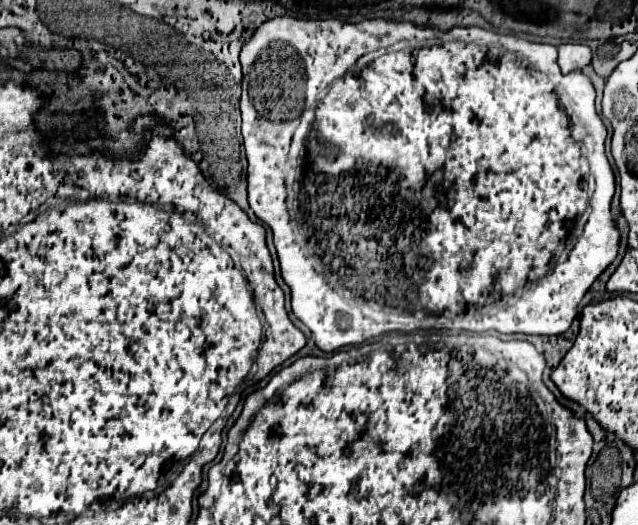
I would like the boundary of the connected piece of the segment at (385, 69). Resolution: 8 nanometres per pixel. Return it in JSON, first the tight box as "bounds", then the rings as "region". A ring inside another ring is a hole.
{"bounds":[241,17,619,353],"region":[[[275,17],[263,23],[263,27],[259,27],[253,33],[251,41],[243,45],[241,65],[243,65],[241,117],[243,117],[243,145],[249,161],[247,167],[249,205],[255,211],[255,215],[273,229],[273,241],[279,255],[281,275],[285,283],[291,287],[293,313],[309,327],[313,341],[321,351],[333,353],[345,345],[359,345],[387,331],[409,333],[419,330],[451,329],[451,331],[483,333],[495,329],[501,333],[561,335],[571,327],[571,321],[577,315],[579,301],[583,299],[591,283],[601,275],[601,271],[615,259],[619,247],[619,231],[611,217],[615,177],[605,157],[607,129],[599,119],[599,115],[595,113],[595,89],[581,71],[561,75],[557,67],[557,47],[531,43],[515,35],[497,35],[481,27],[453,27],[447,33],[439,33],[429,27],[417,27],[413,23],[387,19],[345,23],[339,19],[305,21],[293,17]],[[307,95],[312,95],[312,107],[315,107],[317,119],[305,145],[307,157],[303,161],[303,171],[299,177],[303,187],[297,195],[299,211],[291,219],[285,203],[287,187],[283,177],[283,165],[289,153],[291,137],[301,121],[303,109],[307,107],[305,103]],[[591,179],[595,181],[595,189],[593,195],[589,197],[587,185]],[[587,205],[591,205],[587,227],[583,227],[583,231],[575,237],[575,245],[569,251],[567,261],[559,261],[561,251],[565,249],[569,229],[577,223]],[[349,239],[359,239],[359,257],[353,257],[353,253],[349,253]],[[379,255],[387,255],[385,265],[391,265],[391,269],[371,269],[369,265],[365,265],[367,261],[375,261],[377,267]],[[439,287],[451,287],[451,303],[447,301],[447,307],[443,307],[445,295],[443,289]]]}

